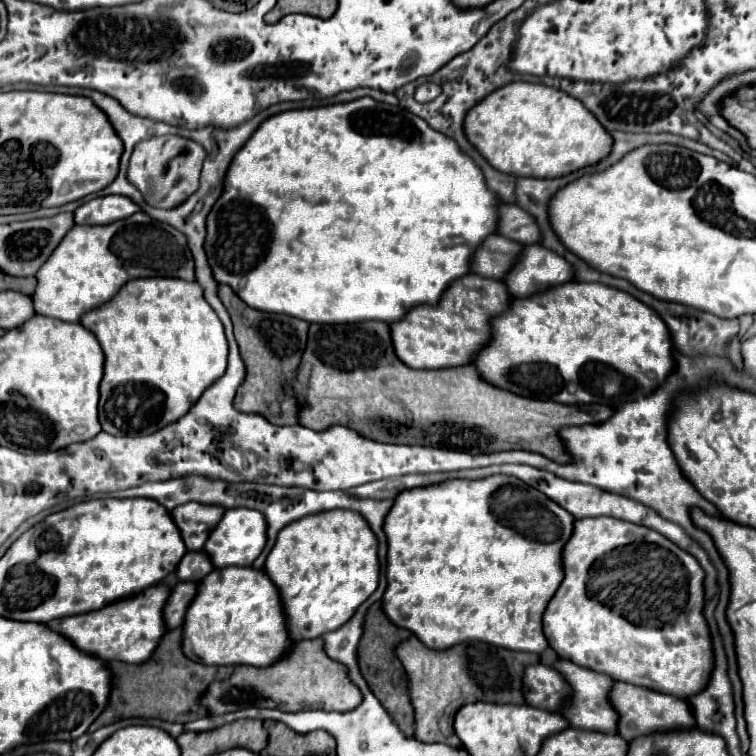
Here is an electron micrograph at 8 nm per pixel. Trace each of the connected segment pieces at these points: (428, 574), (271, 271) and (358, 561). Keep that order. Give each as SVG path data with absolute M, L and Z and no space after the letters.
M493 475L487 479L479 481L469 481L469 479L451 479L439 485L429 485L429 487L417 487L403 491L395 497L395 503L385 519L385 533L389 539L389 553L387 553L387 591L383 595L383 609L387 617L403 627L415 633L427 647L445 651L451 649L457 643L463 641L485 641L497 647L507 647L511 651L529 651L529 653L543 653L549 647L549 641L543 633L543 611L551 601L551 595L559 589L563 581L563 547L573 535L573 525L575 517L559 507L555 501L551 501L547 495L541 491L529 487L521 479L515 477L505 477L505 475Z
M363 97L351 103L285 111L267 119L249 139L247 147L243 147L243 151L237 151L237 157L231 161L227 187L219 197L219 203L215 203L211 215L207 217L205 251L217 283L231 285L233 291L253 309L287 313L309 323L395 323L421 303L437 305L455 279L471 273L471 259L475 249L485 241L485 237L497 235L499 203L503 201L495 191L487 187L483 171L479 171L475 161L459 149L453 137L431 129L427 121L411 115L405 109L397 109L371 97Z
M321 511L279 533L265 571L277 585L293 639L315 639L347 623L379 585L379 541L357 511Z

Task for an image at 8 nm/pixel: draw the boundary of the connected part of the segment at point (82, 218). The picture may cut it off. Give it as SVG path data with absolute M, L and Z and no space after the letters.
M119 195L95 197L75 211L77 225L107 225L141 211L137 203Z

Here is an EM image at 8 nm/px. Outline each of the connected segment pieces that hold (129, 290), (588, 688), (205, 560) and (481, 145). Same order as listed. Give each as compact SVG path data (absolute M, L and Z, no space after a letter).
M135 279L135 281L127 283L127 287L123 287L123 291L115 299L111 299L111 303L107 303L107 307L97 307L95 311L89 311L87 315L83 315L81 325L95 333L95 337L101 343L103 353L105 353L105 375L103 375L103 381L101 381L99 421L101 421L103 431L107 431L111 435L119 435L119 437L125 437L125 435L151 435L151 433L179 421L199 401L199 397L207 391L207 387L211 387L227 371L229 347L227 347L223 323L217 317L217 313L213 311L213 307L205 301L203 289L197 283L187 283L183 279Z
M561 659L559 663L555 663L555 669L559 673L565 675L565 679L569 679L573 695L569 705L563 711L563 717L567 717L569 725L575 729L585 729L585 731L599 731L599 733L619 733L619 713L615 711L615 707L611 705L611 699L607 697L615 685L615 681L609 675L591 671L587 667L579 667L571 661Z
M203 549L201 551L189 551L189 553L185 553L183 561L177 565L177 577L181 581L201 581L213 569L215 567Z
M509 83L493 91L483 103L477 103L465 119L467 139L479 149L479 153L499 171L511 173L515 177L537 177L537 179L557 179L579 171L583 167L597 165L611 153L613 137L599 123L599 119L575 97L565 91L539 85L539 83Z

